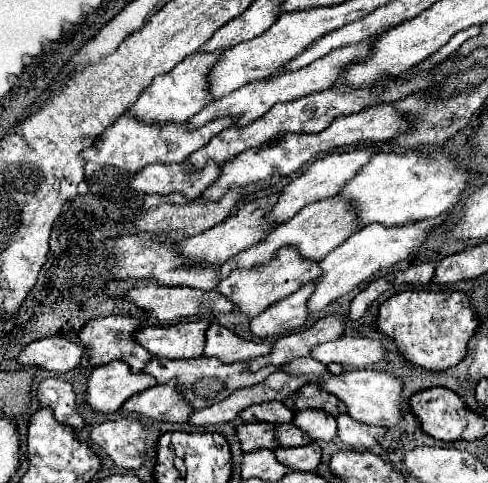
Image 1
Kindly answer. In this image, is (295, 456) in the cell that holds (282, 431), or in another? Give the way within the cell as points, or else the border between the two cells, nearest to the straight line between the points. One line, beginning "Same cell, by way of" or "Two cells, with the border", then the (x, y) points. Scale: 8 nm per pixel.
Two cells, with the border (279, 446), (285, 448), (301, 447), (302, 445), (307, 445), (311, 442)

